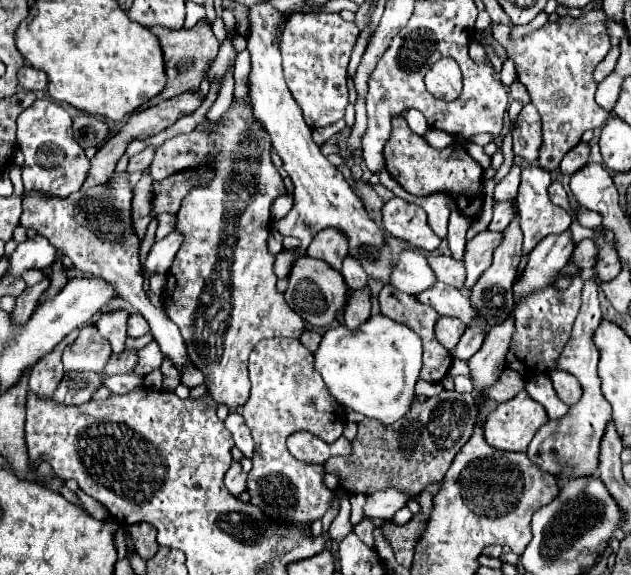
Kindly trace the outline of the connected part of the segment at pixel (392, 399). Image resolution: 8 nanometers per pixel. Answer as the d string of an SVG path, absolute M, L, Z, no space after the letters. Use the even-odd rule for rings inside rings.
M384 314L370 316L356 330L346 326L330 328L314 352L314 368L320 372L330 394L344 406L378 418L386 426L402 418L414 400L414 384L422 366L422 342L408 328Z

